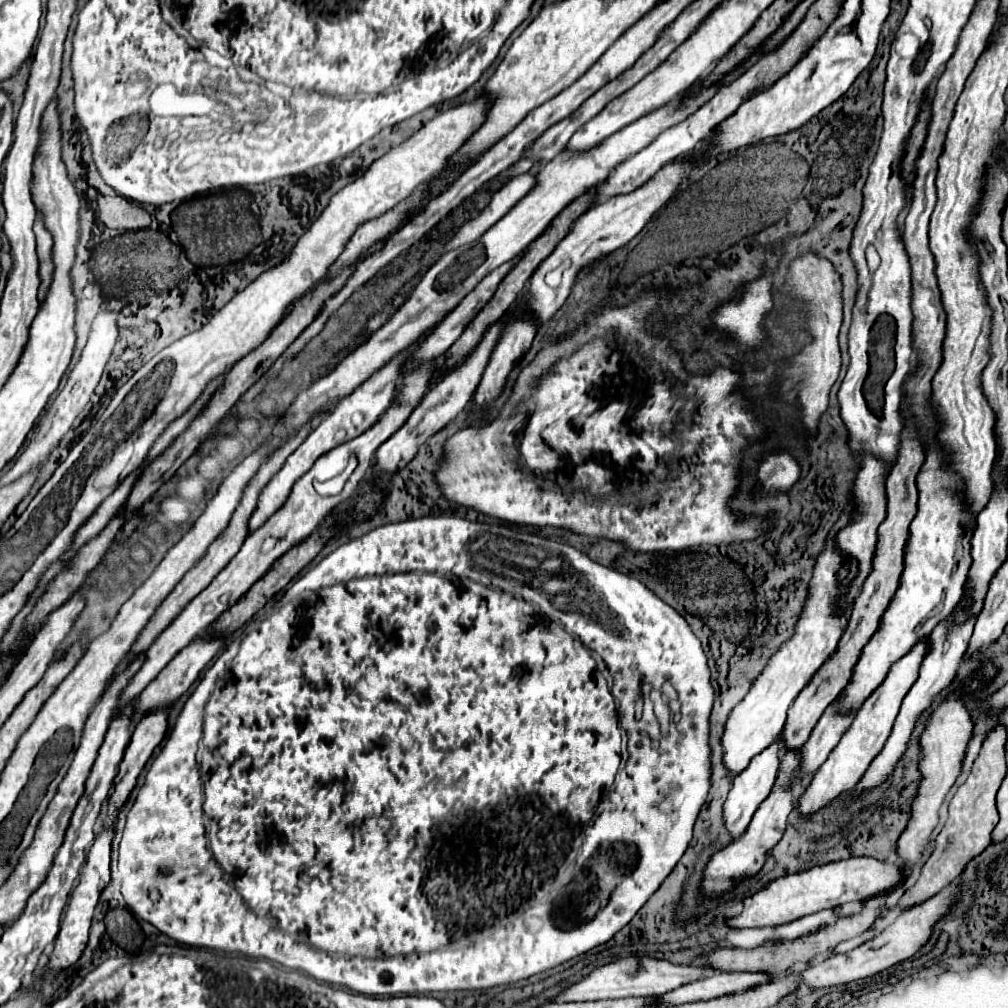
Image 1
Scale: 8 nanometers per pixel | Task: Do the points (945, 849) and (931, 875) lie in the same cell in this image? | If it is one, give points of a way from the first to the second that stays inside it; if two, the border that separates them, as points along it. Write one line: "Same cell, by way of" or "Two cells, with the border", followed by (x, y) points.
Same cell, by way of (939, 863)

